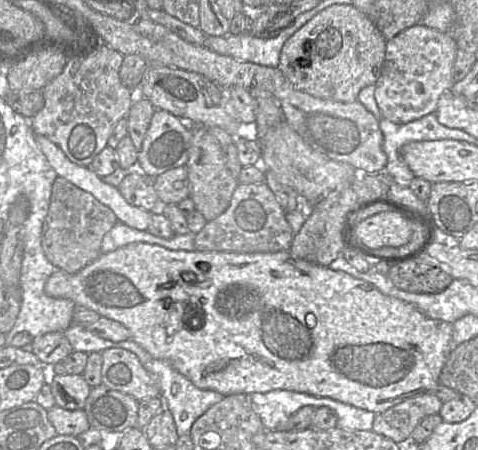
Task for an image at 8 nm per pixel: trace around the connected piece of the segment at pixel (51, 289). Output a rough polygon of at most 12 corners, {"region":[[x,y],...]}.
{"region":[[131,243],[48,296],[196,387],[375,414],[451,323],[345,271]]}

